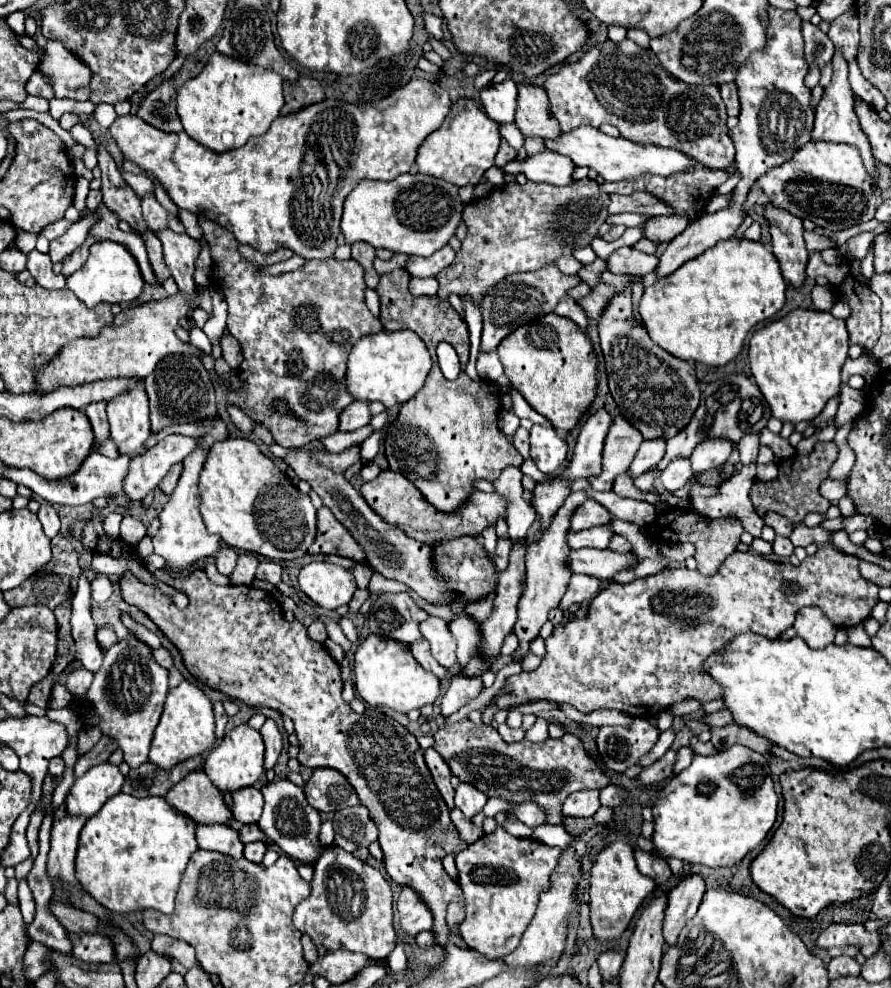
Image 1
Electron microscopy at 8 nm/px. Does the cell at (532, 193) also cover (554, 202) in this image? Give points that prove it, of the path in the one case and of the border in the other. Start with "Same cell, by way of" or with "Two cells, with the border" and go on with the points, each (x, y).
Same cell, by way of (543, 198)

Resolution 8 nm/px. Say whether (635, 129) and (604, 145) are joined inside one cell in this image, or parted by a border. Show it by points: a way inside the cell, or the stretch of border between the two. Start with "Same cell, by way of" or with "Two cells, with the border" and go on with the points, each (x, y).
Two cells, with the border (621, 135), (638, 144), (657, 144), (666, 148), (675, 148), (680, 152), (685, 152), (694, 160), (699, 161), (700, 164)

